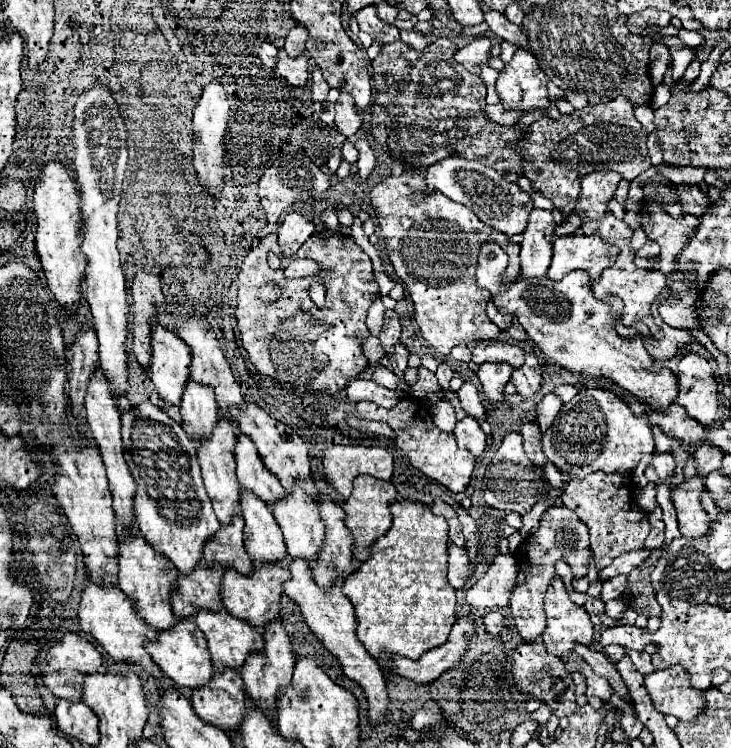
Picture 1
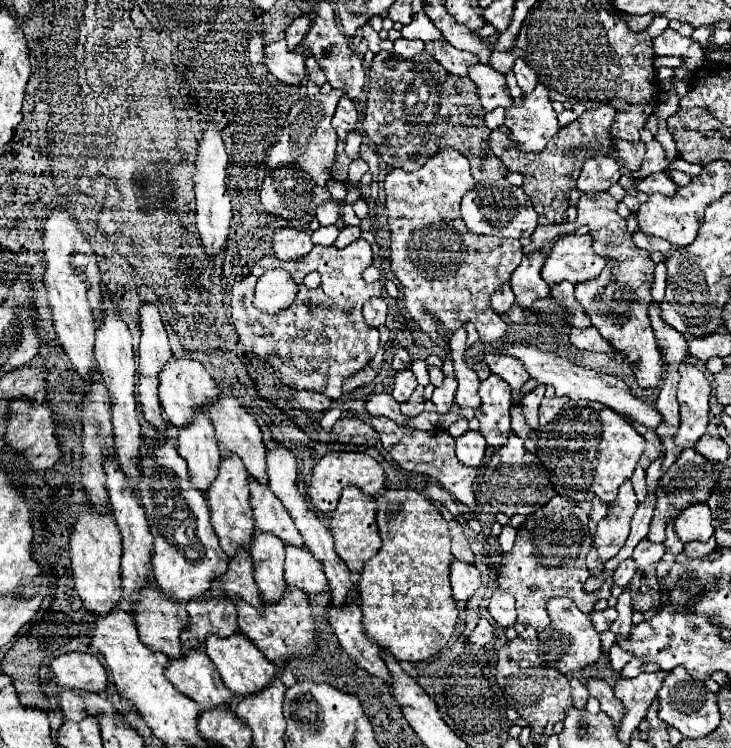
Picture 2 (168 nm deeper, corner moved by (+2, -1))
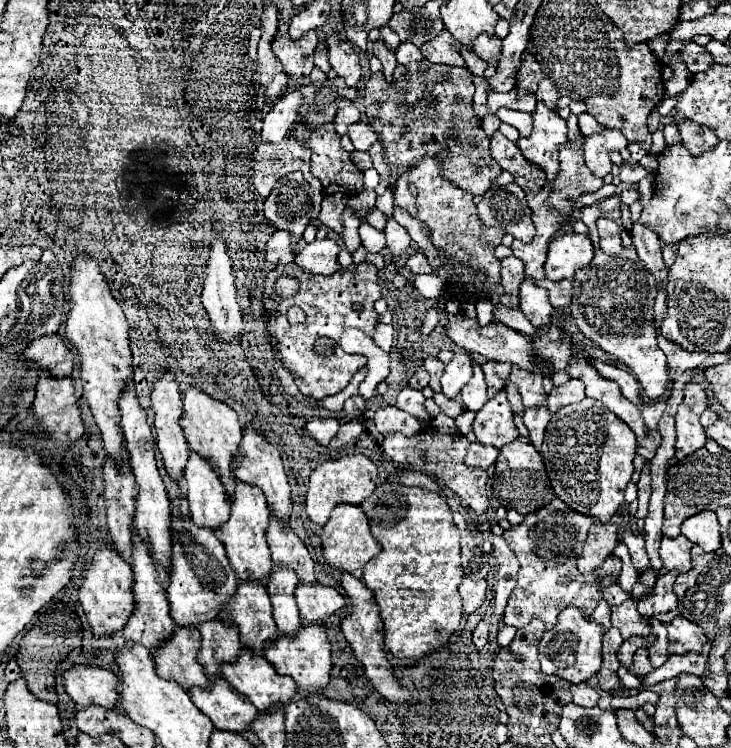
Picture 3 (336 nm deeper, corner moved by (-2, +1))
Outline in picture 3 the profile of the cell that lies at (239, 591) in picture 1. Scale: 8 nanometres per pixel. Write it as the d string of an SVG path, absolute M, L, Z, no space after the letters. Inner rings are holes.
M302 626L298 630L296 638L284 638L278 636L278 640L268 642L264 658L274 666L274 670L282 676L292 676L298 690L304 690L306 694L316 694L318 690L326 688L330 682L330 642L326 638L326 632L322 626Z

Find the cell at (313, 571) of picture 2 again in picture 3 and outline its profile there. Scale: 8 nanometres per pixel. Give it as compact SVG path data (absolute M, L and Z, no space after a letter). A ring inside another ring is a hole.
M302 582L296 588L296 602L300 616L306 624L324 624L334 612L346 606L344 598L328 586L304 586Z

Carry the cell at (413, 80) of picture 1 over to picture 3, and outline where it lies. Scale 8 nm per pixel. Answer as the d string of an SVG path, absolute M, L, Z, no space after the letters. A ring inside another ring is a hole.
M422 60L412 62L412 66L398 66L394 78L396 82L388 84L382 74L370 76L360 106L362 120L380 134L388 160L402 168L414 168L424 156L438 156L446 148L450 162L442 164L442 176L470 194L484 194L502 170L488 154L490 140L472 108L474 82L470 70Z

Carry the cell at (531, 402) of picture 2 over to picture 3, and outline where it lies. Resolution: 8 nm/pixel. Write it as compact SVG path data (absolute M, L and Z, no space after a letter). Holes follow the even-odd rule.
M532 408L532 410L526 410L522 416L524 426L530 432L530 442L536 446L536 450L540 450L540 444L544 440L544 430L546 430L548 418L550 418L550 412L546 408Z

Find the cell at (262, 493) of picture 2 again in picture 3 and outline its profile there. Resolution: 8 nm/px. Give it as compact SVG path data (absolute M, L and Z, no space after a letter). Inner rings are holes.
M270 518L268 546L272 552L272 562L276 568L290 568L298 574L304 584L314 584L314 562L302 544L302 540L288 528L280 526L278 518Z

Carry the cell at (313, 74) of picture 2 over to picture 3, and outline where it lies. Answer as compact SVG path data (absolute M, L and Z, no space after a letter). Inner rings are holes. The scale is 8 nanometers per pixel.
M320 40L320 42L318 42L318 48L316 48L316 52L314 52L314 62L316 62L316 66L318 66L320 70L330 72L330 64L328 64L328 50L326 50L324 40Z

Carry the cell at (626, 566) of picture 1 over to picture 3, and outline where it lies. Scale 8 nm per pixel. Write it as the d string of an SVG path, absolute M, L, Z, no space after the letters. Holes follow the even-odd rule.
M682 534L678 538L662 538L662 546L660 546L660 558L664 562L666 570L680 570L680 574L692 570L690 564L690 550L692 550L692 542L688 542L688 538L684 538Z

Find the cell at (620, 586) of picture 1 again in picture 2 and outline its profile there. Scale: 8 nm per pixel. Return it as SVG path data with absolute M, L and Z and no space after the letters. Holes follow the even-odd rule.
M628 558L628 560L624 560L624 562L616 568L616 572L614 572L612 580L614 580L614 584L616 584L616 586L626 588L626 584L628 584L628 582L630 582L630 578L634 576L634 572L636 572L636 566L632 564L632 558Z

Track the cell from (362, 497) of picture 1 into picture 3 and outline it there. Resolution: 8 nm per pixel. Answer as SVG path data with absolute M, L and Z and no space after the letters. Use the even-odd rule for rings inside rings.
M348 504L336 506L330 514L330 520L324 524L320 538L322 538L322 554L326 564L342 572L350 572L356 578L362 578L360 570L364 568L364 564L380 552L380 544L372 538L368 520L364 518L364 512L360 510L360 506L348 506Z

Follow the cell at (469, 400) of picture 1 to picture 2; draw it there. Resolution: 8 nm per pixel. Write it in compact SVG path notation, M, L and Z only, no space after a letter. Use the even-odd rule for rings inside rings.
M452 348L452 360L454 360L454 374L458 378L458 390L456 390L456 404L462 408L480 408L480 396L478 396L478 376L476 372L464 362L464 348Z

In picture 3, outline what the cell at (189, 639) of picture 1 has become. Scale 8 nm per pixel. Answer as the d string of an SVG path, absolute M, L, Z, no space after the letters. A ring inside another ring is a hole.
M224 678L212 682L208 690L192 688L190 698L212 720L216 730L244 732L258 716L258 710L242 694L236 694Z

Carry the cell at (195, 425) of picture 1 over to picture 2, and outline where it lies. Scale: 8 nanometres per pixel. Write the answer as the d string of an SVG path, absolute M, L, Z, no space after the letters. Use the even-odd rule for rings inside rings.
M196 410L192 420L180 428L178 452L188 462L194 488L206 492L208 484L216 478L220 450L216 444L214 426L204 410Z

